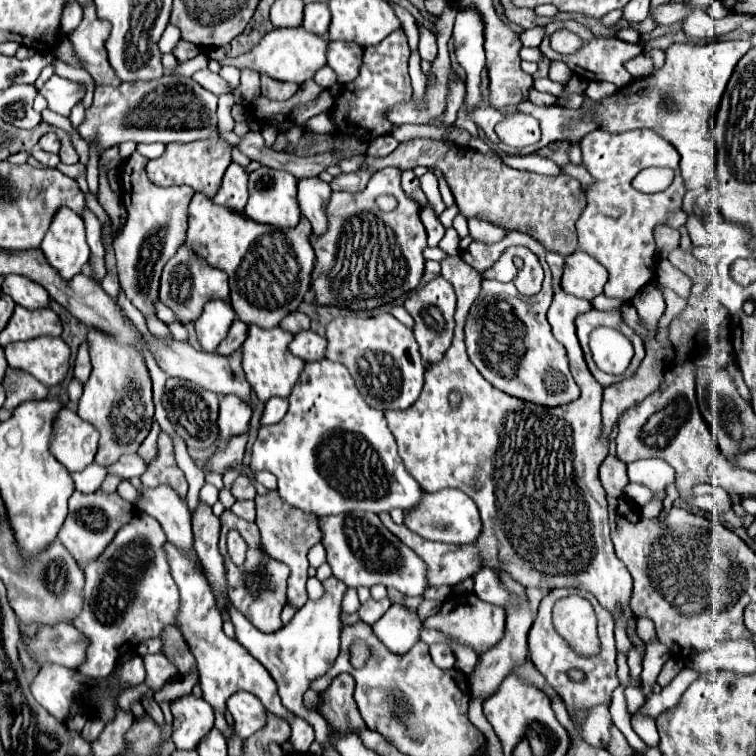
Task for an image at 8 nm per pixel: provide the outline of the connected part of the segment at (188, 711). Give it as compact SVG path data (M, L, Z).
M194 695L180 697L170 707L174 715L172 741L178 749L196 749L200 739L214 727L212 707Z

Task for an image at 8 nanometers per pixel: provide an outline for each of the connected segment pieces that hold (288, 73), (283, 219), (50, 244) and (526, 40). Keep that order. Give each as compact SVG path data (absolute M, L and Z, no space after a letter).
M302 27L272 29L248 53L244 53L236 59L228 59L228 65L234 65L236 69L250 69L250 71L256 71L258 75L268 75L270 79L276 79L282 83L288 81L288 83L302 85L304 81L312 79L312 75L320 67L326 65L326 45L328 45L328 39L312 35L312 33L304 31Z
M260 167L250 173L248 189L250 189L250 199L244 209L244 215L256 223L266 223L274 225L280 229L296 227L300 221L300 207L296 199L296 177L290 175L288 171L276 171L268 167Z
M60 207L40 249L44 251L46 261L60 273L60 277L72 279L78 275L90 259L82 217L68 207Z
M532 27L520 33L520 41L524 47L538 47L544 37L544 27Z

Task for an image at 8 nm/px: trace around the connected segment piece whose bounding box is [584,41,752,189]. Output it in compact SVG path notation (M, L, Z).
M714 41L706 45L674 43L666 51L662 69L654 71L650 77L628 83L608 99L600 99L600 103L592 103L586 97L584 107L594 109L596 123L610 133L632 129L656 131L680 153L680 171L686 189L704 187L710 173L716 173L716 143L710 133L710 117L720 105L736 63L750 47L750 41Z

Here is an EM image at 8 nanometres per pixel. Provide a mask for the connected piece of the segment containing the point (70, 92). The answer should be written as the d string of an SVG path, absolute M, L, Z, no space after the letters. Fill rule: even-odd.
M52 75L44 87L40 89L40 93L46 97L48 107L64 117L70 115L72 107L76 103L82 101L84 93L86 93L86 85L84 83L74 83L68 79L62 79L58 75Z

